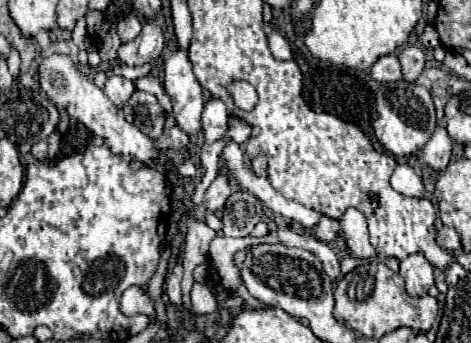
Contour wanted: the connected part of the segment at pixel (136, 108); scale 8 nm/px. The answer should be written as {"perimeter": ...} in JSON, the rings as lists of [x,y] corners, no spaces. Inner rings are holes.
{"perimeter":[[[135,91],[133,97],[121,107],[121,113],[129,123],[135,123],[135,127],[151,139],[159,137],[163,131],[163,107],[151,93]]]}

